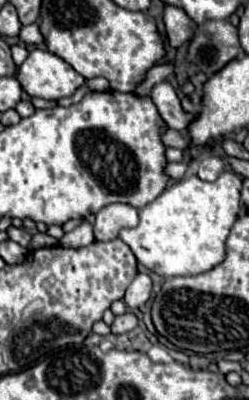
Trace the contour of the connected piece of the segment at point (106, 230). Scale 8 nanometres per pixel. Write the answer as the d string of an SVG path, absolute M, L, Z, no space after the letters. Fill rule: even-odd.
M113 203L103 207L97 215L95 215L95 239L97 241L113 241L117 239L121 229L129 229L135 227L139 223L139 215L137 209L125 203Z

